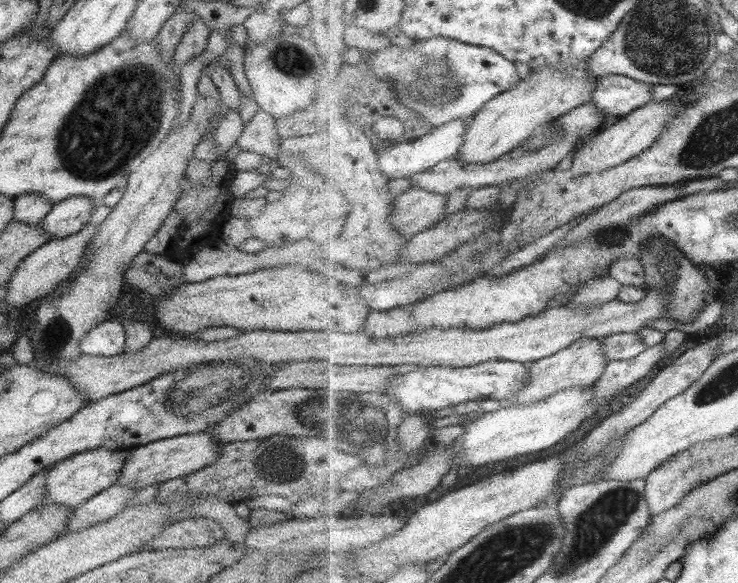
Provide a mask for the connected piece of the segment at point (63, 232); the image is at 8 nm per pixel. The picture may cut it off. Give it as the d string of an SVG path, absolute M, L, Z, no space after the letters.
M74 196L53 203L40 222L42 230L50 240L74 235L90 224L93 208L94 200L88 196Z

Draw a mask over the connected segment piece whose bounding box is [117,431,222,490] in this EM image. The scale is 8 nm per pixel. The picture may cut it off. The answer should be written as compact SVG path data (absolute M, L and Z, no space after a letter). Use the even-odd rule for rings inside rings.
M211 431L174 436L169 439L155 440L145 445L138 445L133 447L130 455L126 457L117 482L139 490L152 484L186 476L214 463L218 459L218 447L222 447L222 442L216 442L212 438Z

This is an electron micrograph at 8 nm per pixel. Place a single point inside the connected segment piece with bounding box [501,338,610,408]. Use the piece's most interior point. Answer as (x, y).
(582, 365)

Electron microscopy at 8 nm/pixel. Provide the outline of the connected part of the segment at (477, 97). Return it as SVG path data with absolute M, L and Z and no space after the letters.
M446 37L418 40L408 49L392 44L366 62L378 76L392 82L404 106L416 110L424 120L438 127L454 120L468 120L485 104L523 80L518 74L518 64L494 48Z

